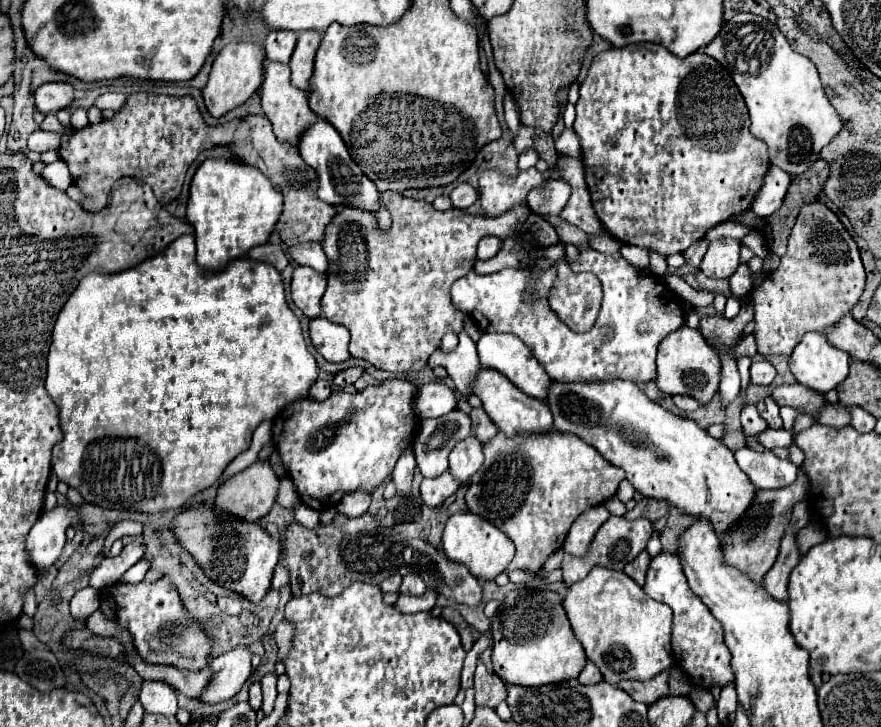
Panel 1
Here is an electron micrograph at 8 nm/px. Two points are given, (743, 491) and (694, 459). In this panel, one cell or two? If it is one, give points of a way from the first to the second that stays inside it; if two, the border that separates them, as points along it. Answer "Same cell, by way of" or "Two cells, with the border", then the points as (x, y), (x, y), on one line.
Same cell, by way of (707, 464)

